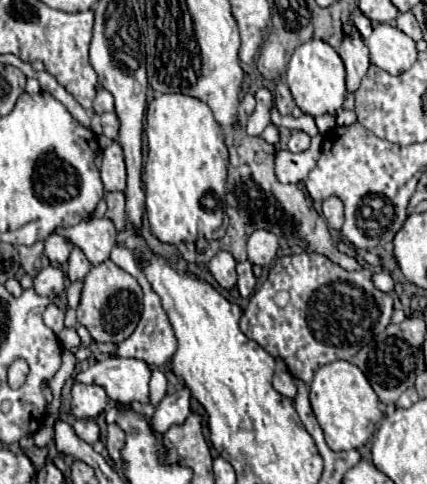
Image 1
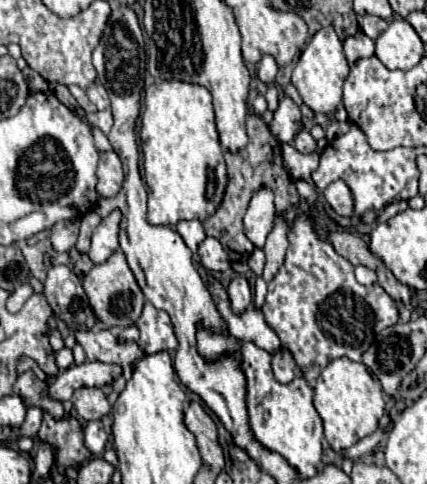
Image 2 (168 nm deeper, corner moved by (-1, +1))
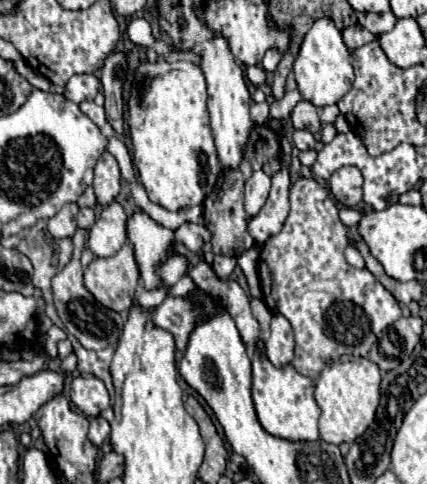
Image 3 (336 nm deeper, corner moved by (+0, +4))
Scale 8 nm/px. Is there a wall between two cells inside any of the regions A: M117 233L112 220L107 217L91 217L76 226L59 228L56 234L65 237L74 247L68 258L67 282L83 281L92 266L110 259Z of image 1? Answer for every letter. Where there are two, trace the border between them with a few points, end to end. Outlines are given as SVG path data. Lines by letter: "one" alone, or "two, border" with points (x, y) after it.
A: two, border (73, 246), (76, 245), (92, 265)

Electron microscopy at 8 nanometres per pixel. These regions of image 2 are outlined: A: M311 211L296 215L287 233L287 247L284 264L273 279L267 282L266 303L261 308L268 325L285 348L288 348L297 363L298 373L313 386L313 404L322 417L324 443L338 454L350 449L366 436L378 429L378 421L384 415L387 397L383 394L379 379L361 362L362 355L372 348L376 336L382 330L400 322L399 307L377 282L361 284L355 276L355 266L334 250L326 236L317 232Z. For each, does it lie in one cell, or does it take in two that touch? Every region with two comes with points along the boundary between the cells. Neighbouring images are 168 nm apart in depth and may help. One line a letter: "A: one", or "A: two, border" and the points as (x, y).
A: two, border (360, 362), (351, 360), (346, 356), (334, 358), (319, 373), (315, 379), (314, 386)

